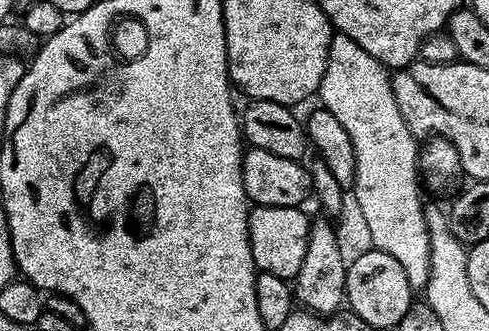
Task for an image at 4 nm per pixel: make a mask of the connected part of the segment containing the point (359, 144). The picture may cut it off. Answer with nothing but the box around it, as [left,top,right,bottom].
[317,34,431,292]

